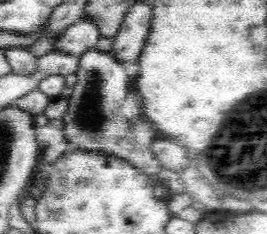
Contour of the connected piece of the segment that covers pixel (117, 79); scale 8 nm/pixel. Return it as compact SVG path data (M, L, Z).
M89 50L80 57L75 71L77 82L72 87L71 97L67 98L67 110L61 117L64 122L63 132L69 145L82 151L101 151L114 155L133 165L138 171L157 177L162 165L153 150L141 146L132 134L128 118L121 112L122 100L132 88L132 77L126 74L124 65L116 60L112 52L102 53Z

